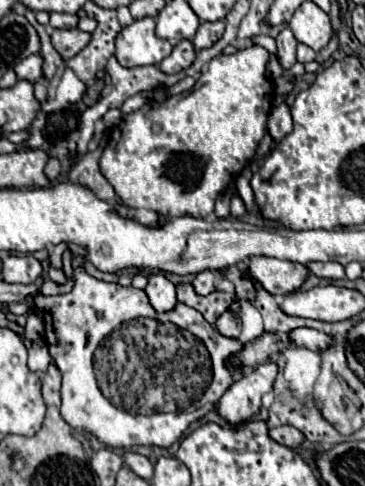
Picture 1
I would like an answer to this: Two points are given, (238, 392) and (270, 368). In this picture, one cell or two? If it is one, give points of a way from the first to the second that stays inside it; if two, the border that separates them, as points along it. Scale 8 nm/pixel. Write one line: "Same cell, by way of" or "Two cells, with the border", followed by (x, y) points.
Same cell, by way of (264, 383)

